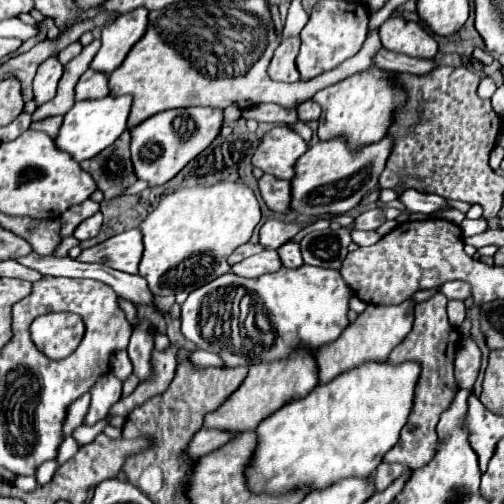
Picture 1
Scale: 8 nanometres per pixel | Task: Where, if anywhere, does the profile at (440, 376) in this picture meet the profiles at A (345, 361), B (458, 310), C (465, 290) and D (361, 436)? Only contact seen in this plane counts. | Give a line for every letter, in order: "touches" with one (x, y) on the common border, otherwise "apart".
A: touches (407, 334)
B: touches (447, 315)
C: touches (443, 293)
D: touches (413, 398)

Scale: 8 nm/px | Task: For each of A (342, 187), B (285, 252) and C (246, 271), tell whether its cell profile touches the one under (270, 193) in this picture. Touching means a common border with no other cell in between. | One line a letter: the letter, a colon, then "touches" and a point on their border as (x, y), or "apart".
A: touches (291, 195)
B: apart
C: apart

